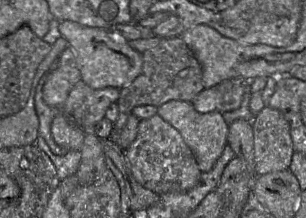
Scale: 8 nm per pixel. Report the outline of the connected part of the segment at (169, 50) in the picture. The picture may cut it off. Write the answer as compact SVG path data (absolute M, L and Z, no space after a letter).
M181 37L162 38L157 46L142 53L142 58L143 65L140 75L132 83L120 89L120 96L116 102L118 118L113 124L114 130L110 138L114 143L136 106L159 107L173 100L192 102L204 89L201 65Z

